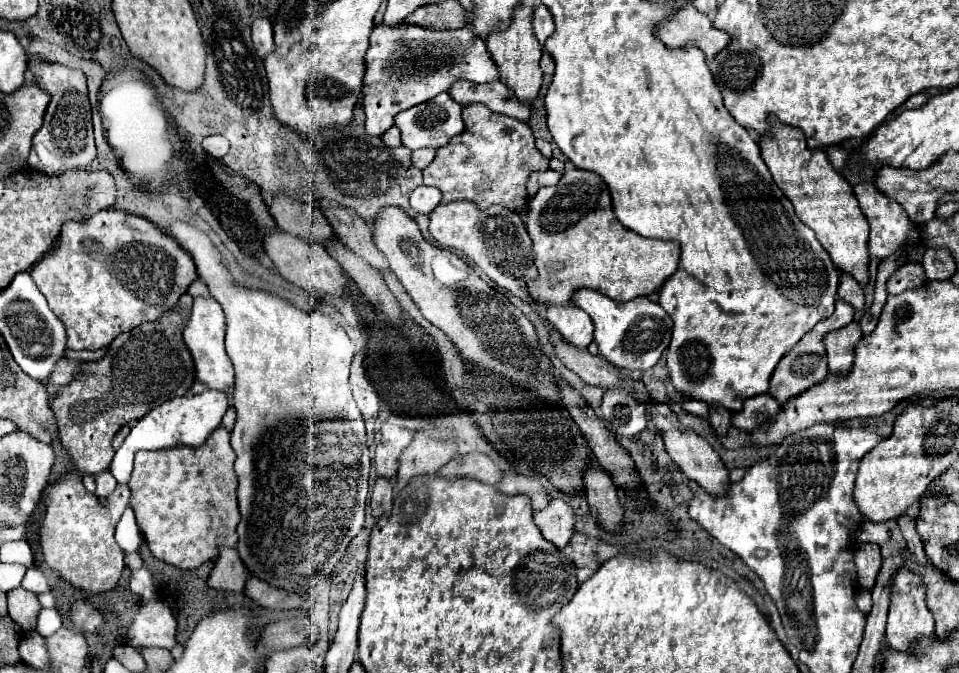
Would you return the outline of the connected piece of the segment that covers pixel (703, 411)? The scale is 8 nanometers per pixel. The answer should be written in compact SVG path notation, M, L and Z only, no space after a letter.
M684 400L682 408L688 410L690 414L694 414L694 416L700 416L700 418L708 420L708 410L710 410L710 406L708 406L706 402L700 402L700 400Z

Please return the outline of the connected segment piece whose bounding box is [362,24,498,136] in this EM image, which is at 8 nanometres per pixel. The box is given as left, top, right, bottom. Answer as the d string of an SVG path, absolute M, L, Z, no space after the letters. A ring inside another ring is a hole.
M380 24L374 26L370 36L370 48L366 52L366 76L364 76L364 112L366 134L382 136L392 124L394 116L420 102L446 92L456 80L492 82L498 80L496 64L492 62L484 40L476 38L466 26L462 30L424 30L422 26L400 24L396 28Z

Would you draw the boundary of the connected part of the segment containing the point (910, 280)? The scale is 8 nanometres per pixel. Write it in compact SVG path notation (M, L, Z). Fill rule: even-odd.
M906 262L902 268L898 268L890 278L888 278L888 292L890 294L900 294L908 288L916 288L916 286L922 286L926 282L924 278L924 268L922 264L912 264L912 262Z

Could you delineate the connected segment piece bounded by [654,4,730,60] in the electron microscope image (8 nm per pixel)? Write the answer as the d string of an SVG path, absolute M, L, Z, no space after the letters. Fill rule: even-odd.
M692 4L680 8L672 18L662 20L654 34L658 34L662 44L668 48L680 48L688 44L700 48L706 60L712 60L730 42L730 36L716 30L710 18L700 14Z

